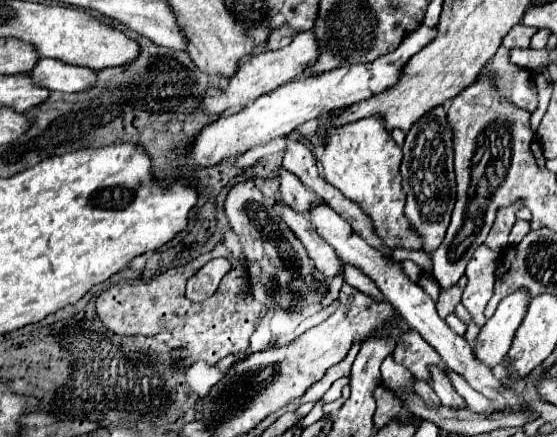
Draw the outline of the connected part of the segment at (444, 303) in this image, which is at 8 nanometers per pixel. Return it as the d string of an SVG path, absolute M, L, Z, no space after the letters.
M464 275L450 291L440 291L440 299L438 299L436 307L438 307L438 315L440 315L442 319L446 319L450 313L454 313L456 305L460 303L460 297L462 297L466 285L467 277Z

